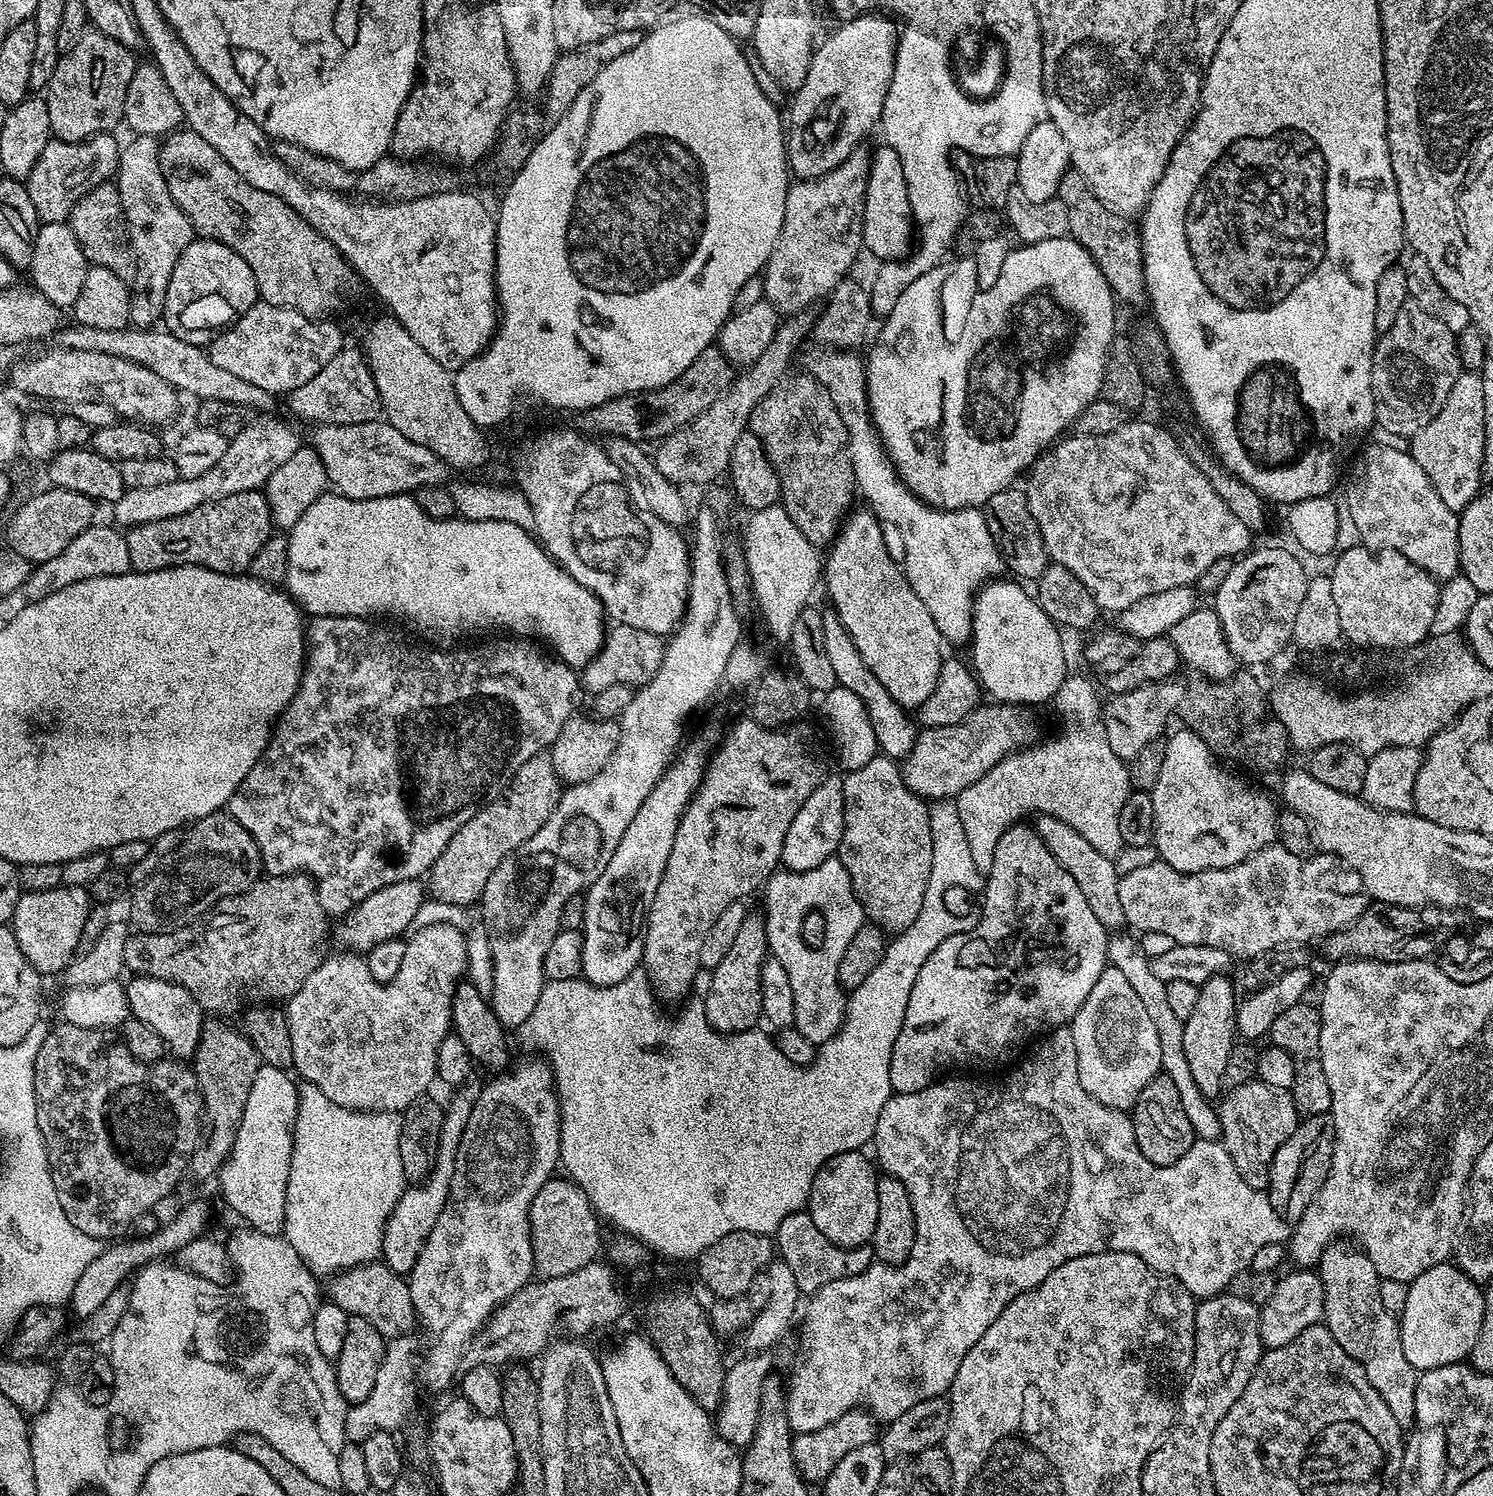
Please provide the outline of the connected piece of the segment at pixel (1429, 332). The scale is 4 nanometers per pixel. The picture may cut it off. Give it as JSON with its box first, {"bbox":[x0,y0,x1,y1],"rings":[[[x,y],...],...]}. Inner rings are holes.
{"bbox":[1372,298,1462,438],"rings":[[[1409,298],[1398,310],[1394,326],[1379,333],[1372,350],[1372,397],[1379,427],[1411,438],[1442,410],[1450,386],[1454,386],[1462,371],[1456,338],[1457,333],[1442,326],[1434,314],[1426,314],[1414,299]]]}

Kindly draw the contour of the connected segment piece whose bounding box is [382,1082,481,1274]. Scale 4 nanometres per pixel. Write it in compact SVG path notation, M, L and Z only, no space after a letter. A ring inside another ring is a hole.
M469 1082L459 1085L452 1096L452 1101L444 1108L444 1121L440 1135L440 1149L436 1159L435 1170L425 1180L405 1187L404 1193L398 1198L394 1210L384 1227L384 1246L382 1249L383 1263L399 1274L412 1271L414 1262L418 1262L418 1254L422 1254L422 1246L434 1230L434 1222L438 1222L438 1214L442 1214L444 1203L450 1194L450 1182L454 1178L454 1166L458 1146L462 1142L462 1130L466 1130L466 1122L470 1118L470 1110L474 1110L474 1102L478 1098L481 1085Z

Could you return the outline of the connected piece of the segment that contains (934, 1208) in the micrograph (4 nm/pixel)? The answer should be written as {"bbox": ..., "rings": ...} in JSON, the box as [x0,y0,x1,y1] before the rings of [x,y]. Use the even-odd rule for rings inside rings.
{"bbox":[786,1027,1289,1433],"rings":[[[1071,1027],[1052,1029],[1044,1042],[1033,1056],[1025,1055],[1015,1067],[1008,1070],[1013,1072],[1005,1071],[1001,1080],[956,1074],[951,1078],[937,1079],[936,1083],[914,1094],[897,1092],[888,1099],[886,1106],[882,1106],[874,1137],[875,1159],[879,1167],[887,1175],[898,1178],[898,1182],[906,1186],[906,1194],[910,1194],[910,1206],[914,1206],[914,1250],[910,1250],[910,1254],[900,1264],[876,1262],[868,1271],[854,1278],[835,1280],[830,1282],[830,1286],[822,1286],[822,1290],[811,1293],[809,1300],[812,1301],[804,1316],[804,1333],[800,1336],[804,1357],[792,1381],[789,1379],[786,1384],[788,1424],[793,1433],[822,1430],[822,1426],[834,1422],[834,1418],[842,1418],[842,1414],[852,1408],[863,1408],[871,1412],[877,1421],[887,1422],[898,1418],[898,1414],[906,1414],[910,1406],[926,1402],[926,1398],[944,1396],[952,1387],[958,1366],[962,1366],[962,1358],[966,1358],[966,1354],[970,1354],[970,1346],[974,1346],[974,1342],[978,1342],[978,1338],[982,1338],[982,1334],[994,1326],[994,1318],[998,1318],[998,1314],[1002,1314],[1002,1310],[1006,1310],[1006,1306],[1010,1306],[1018,1294],[1038,1287],[1050,1273],[1062,1266],[1062,1262],[1070,1262],[1070,1258],[1082,1258],[1086,1254],[1099,1252],[1129,1252],[1140,1256],[1142,1262],[1149,1264],[1154,1271],[1173,1276],[1182,1282],[1182,1286],[1186,1286],[1186,1290],[1190,1290],[1193,1296],[1207,1298],[1221,1295],[1227,1289],[1224,1287],[1243,1268],[1247,1269],[1251,1265],[1254,1254],[1258,1254],[1261,1246],[1284,1244],[1289,1239],[1289,1221],[1283,1220],[1278,1210],[1270,1206],[1267,1191],[1248,1185],[1242,1174],[1238,1174],[1238,1166],[1234,1166],[1223,1143],[1197,1139],[1187,1154],[1178,1158],[1178,1162],[1165,1168],[1151,1164],[1142,1150],[1138,1150],[1131,1115],[1127,1111],[1098,1102],[1098,1098],[1082,1090],[1082,1082],[1078,1078],[1078,1050],[1074,1046]]]}

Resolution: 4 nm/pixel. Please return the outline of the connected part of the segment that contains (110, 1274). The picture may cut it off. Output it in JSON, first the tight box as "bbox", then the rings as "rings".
{"bbox":[70,1200,208,1320],"rings":[[[192,1200],[172,1221],[161,1223],[160,1229],[149,1236],[139,1234],[133,1235],[133,1240],[129,1238],[121,1239],[119,1242],[112,1242],[107,1245],[90,1266],[78,1277],[78,1283],[74,1285],[70,1307],[78,1319],[84,1320],[87,1316],[92,1316],[112,1295],[116,1292],[116,1287],[127,1281],[129,1277],[140,1271],[145,1264],[159,1261],[163,1252],[175,1254],[181,1248],[185,1248],[190,1242],[194,1242],[200,1236],[205,1235],[208,1224],[208,1208],[200,1200]]]}

